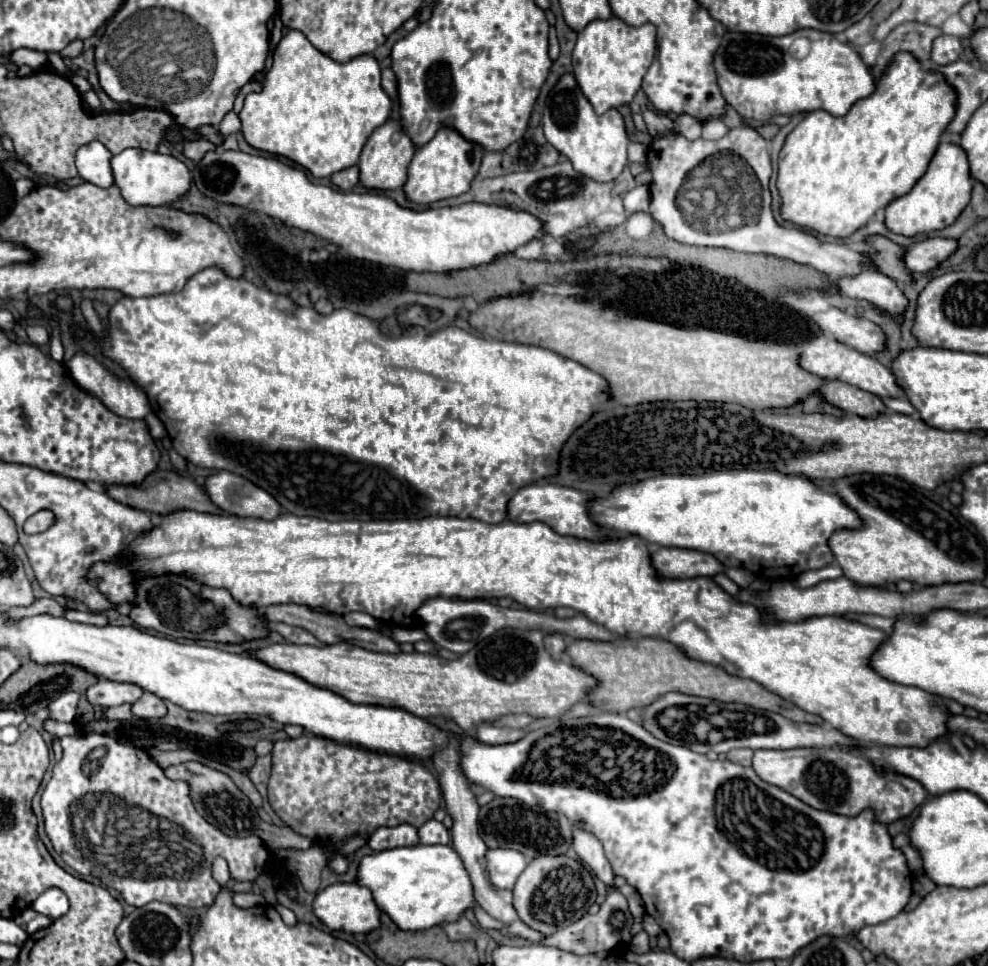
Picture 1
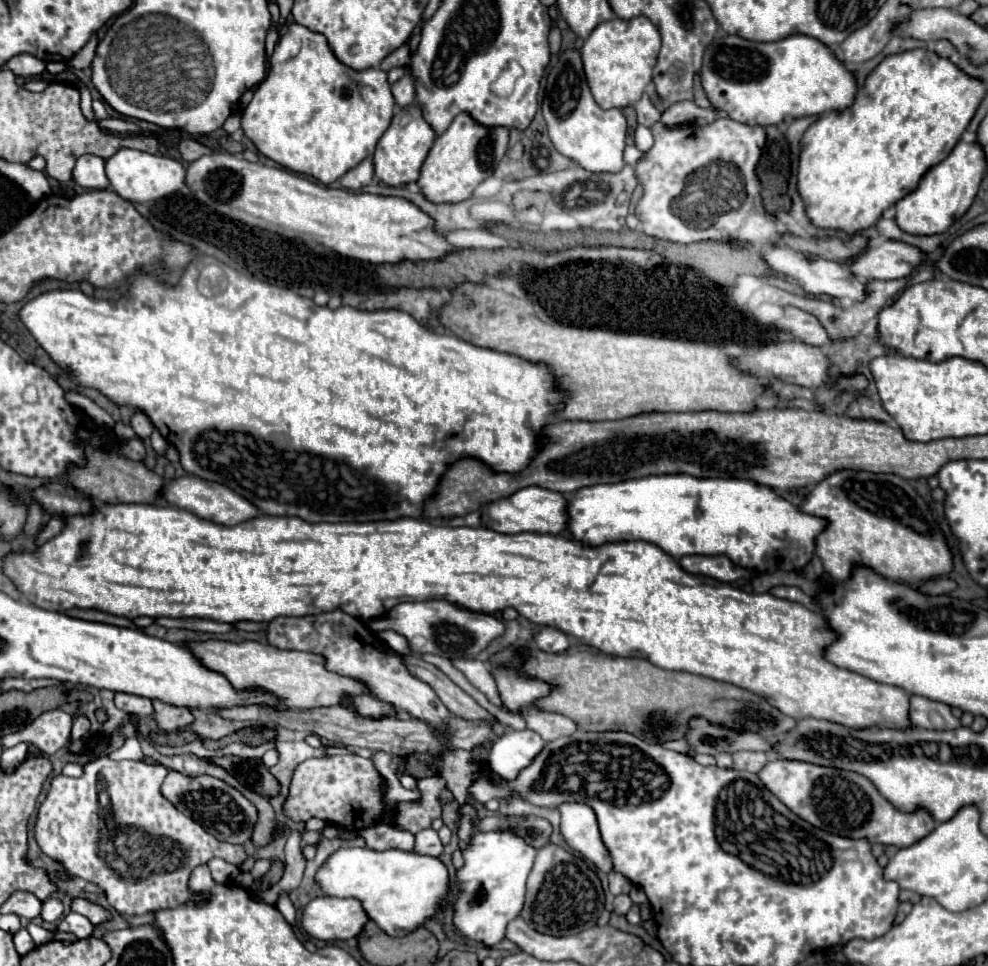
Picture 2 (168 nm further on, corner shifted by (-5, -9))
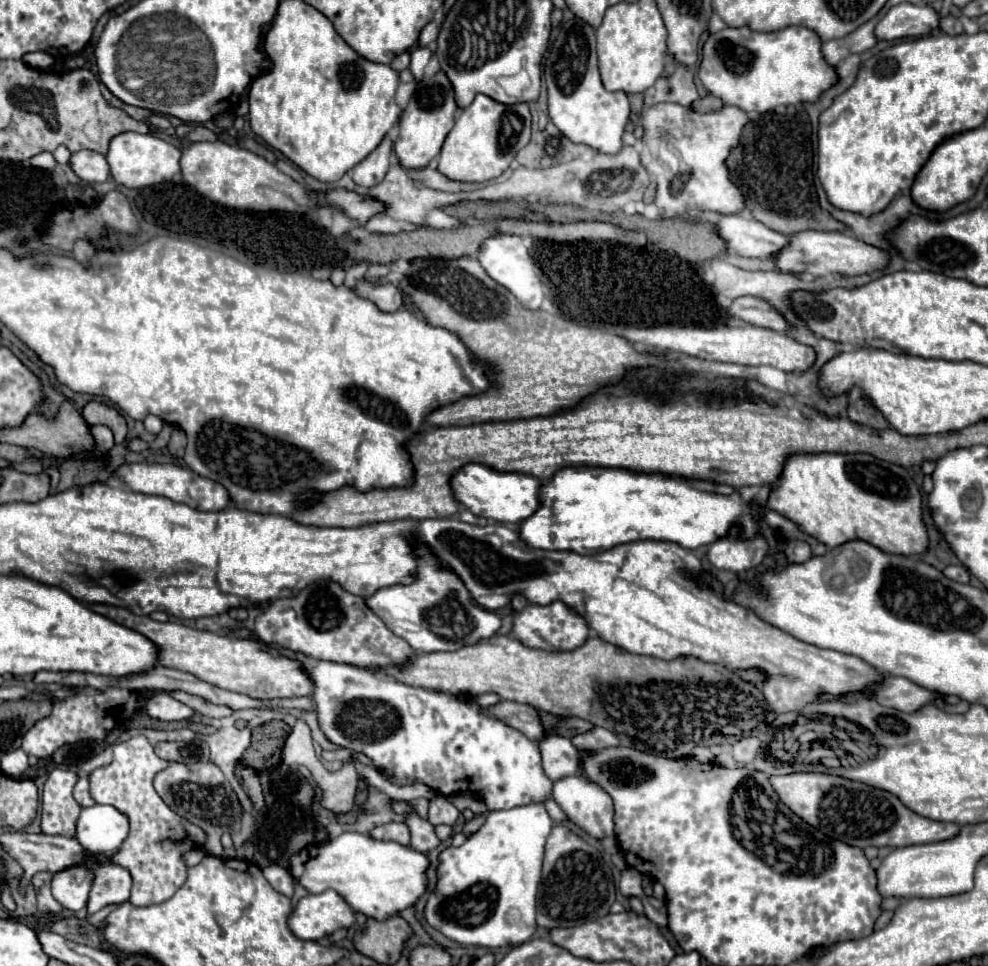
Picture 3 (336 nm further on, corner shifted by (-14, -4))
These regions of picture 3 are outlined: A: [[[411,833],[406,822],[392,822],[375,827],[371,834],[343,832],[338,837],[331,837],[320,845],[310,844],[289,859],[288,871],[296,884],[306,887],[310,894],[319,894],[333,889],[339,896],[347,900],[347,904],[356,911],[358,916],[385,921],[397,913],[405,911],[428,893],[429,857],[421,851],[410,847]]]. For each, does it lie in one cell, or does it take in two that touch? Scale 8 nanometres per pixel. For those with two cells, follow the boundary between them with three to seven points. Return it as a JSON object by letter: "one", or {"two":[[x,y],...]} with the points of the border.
{"A":{"two":[[369,835],[381,840],[394,840],[409,846]]}}

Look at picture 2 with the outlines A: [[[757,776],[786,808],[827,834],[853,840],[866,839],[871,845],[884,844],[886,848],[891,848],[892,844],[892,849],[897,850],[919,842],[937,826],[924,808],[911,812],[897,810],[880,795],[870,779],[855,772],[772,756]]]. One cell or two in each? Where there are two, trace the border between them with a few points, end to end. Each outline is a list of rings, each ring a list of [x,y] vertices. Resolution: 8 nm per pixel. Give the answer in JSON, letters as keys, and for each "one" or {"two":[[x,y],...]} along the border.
{"A":"one"}

